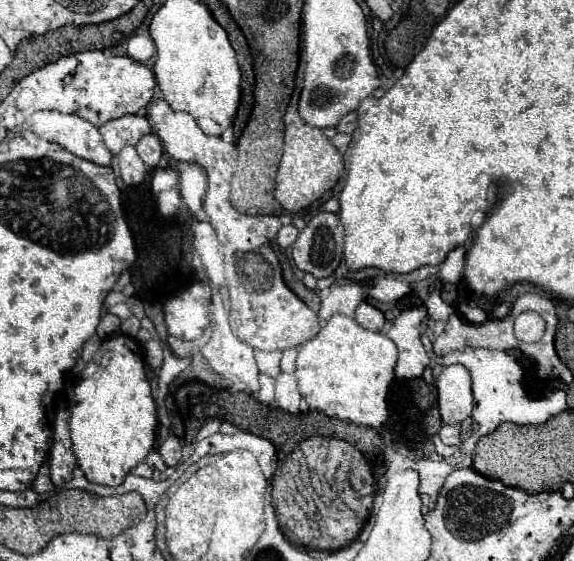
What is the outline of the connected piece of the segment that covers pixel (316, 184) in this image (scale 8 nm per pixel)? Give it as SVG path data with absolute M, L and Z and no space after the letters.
M290 111L284 117L286 131L284 131L284 155L276 175L276 201L290 213L300 213L332 189L338 179L344 175L344 157L332 145L332 141L322 133L322 129L308 125L298 115Z

